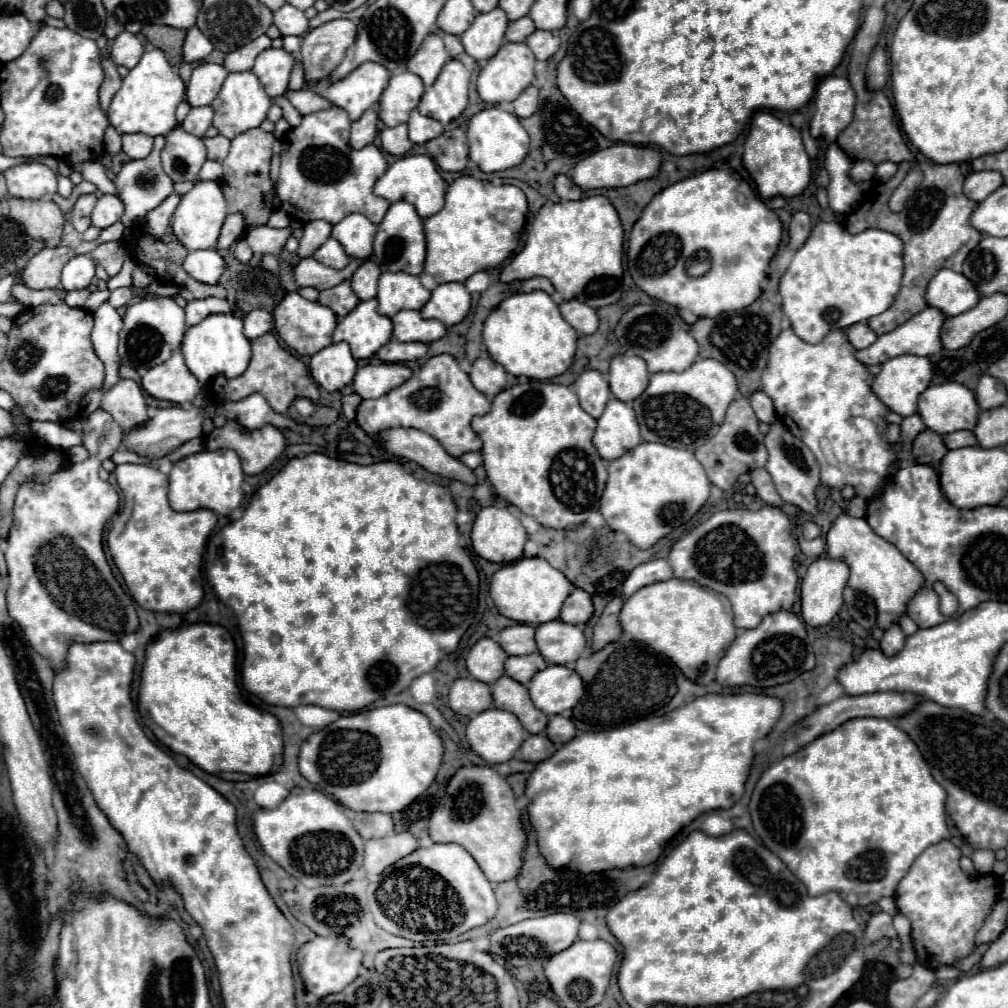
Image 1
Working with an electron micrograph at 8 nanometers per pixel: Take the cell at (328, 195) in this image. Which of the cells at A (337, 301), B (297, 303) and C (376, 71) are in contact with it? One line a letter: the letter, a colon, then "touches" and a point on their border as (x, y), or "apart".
A: apart
B: apart
C: touches (344, 110)

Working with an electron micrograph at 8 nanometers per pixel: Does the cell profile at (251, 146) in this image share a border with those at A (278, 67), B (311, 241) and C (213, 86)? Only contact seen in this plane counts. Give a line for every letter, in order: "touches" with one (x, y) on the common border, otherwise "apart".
A: apart
B: apart
C: apart

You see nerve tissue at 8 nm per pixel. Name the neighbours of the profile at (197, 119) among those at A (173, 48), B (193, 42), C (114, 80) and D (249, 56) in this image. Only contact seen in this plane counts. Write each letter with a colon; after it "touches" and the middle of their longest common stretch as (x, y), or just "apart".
A: apart
B: apart
C: apart
D: apart

